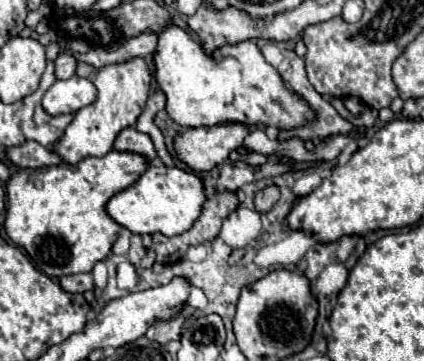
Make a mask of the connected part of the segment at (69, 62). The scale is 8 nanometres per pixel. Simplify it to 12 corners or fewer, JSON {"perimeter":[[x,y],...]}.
{"perimeter":[[58,55],[56,79],[70,79],[76,73],[72,55]]}

